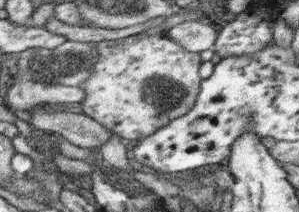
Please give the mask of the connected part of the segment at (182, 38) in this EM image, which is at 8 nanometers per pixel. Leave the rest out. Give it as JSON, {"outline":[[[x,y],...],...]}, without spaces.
{"outline":[[[186,21],[164,32],[171,40],[177,41],[185,50],[200,53],[213,49],[218,37],[218,28],[209,21]]]}

